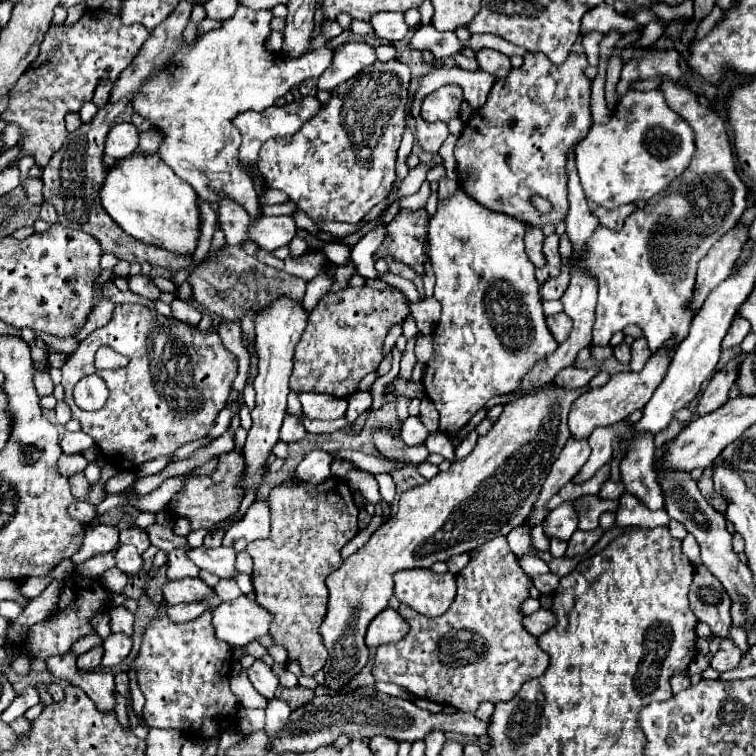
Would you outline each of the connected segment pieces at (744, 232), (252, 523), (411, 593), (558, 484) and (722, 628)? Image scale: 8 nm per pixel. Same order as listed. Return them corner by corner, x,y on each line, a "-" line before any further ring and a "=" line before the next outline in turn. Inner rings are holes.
735,227
727,231
723,239
719,239
719,243
715,243
715,247
701,259
697,269
693,301
691,301
691,307
695,311
703,305
707,295
731,275
731,269
737,263
747,239
749,239
749,229
=
257,499
245,513
243,521
227,529
223,545
233,547
237,553
243,551
251,541
265,539
269,535
269,505
265,499
=
431,569
395,573
395,597
425,617
443,615
455,597
455,575
437,575
=
569,439
567,441
567,445
563,447
559,459
553,463
553,467
543,483
543,489
535,503
535,509
541,509
565,483
569,483
577,475
577,471
589,459
589,453
591,453
591,447
585,439
579,439
579,441
=
697,567
689,587
689,605
701,623
707,623
715,637
727,637
731,627
731,599
707,567

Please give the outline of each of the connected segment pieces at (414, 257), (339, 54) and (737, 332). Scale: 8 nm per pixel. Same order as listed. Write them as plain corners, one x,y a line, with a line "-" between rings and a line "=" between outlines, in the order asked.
423,209
399,211
395,219
385,225
385,239
373,253
373,259
391,257
409,265
417,275
425,275
425,241
427,241
429,215
=
349,41
333,53
331,65
319,77
317,87
333,91
339,83
355,77
363,67
369,67
377,61
375,49
363,41
=
737,315
737,317
733,319
733,323
731,323
731,327
729,327
725,339
723,339
723,349
737,347
737,345
745,339
747,333
749,333
749,321
743,319
741,315

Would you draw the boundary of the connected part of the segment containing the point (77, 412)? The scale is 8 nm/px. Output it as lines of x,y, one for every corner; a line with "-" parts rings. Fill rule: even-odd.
115,305
113,317
107,325
101,329
95,329
85,341
79,343
79,347
69,355
67,363
63,365
63,389
65,389
65,401
73,411
73,419
81,423
81,429
95,439
95,445
103,453
103,457
113,463
115,467
123,471
135,471
141,463
155,459
159,455
171,457
181,445
201,439
209,435
215,417
219,411
227,405
231,383
237,377
237,357
227,351
215,331
201,333
197,327
189,327
187,323
181,323
177,319
161,317
141,305
-
99,347
111,347
113,351
127,355
131,361
123,369
105,369
99,371
93,365
93,357
-
91,373
99,373
109,389
109,399
103,409
95,413
87,413
79,409
71,397
71,391
75,383

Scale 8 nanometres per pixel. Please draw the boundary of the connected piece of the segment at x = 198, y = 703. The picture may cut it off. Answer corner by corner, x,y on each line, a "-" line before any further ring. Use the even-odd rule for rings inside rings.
159,607
157,609
157,617
145,627
145,633
143,633
143,639
141,639
141,649
139,649
139,655
133,659
131,667
135,667
137,671
137,685
141,689
141,693
145,695
147,703
143,707
143,719
149,727
159,727
159,729
179,729
179,731
197,731
199,735
195,735
195,739
211,739
211,737
217,737
221,733
221,729
227,729
231,725
235,725
235,719
237,719
237,713
239,713
239,703
237,703
237,697
229,691
229,669
231,669
231,647
219,639
215,639
215,633
211,631
211,611
205,611
199,619
195,621
187,621
187,623
173,623
165,611
165,607

